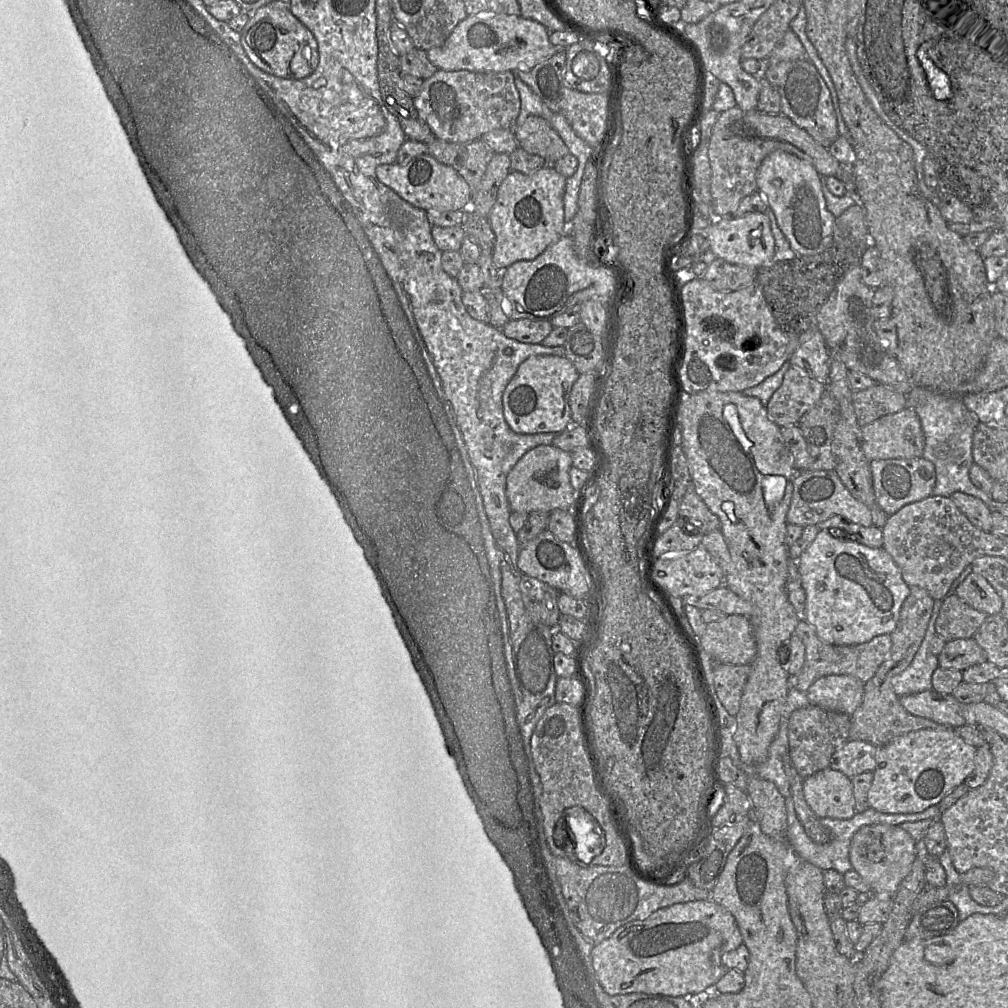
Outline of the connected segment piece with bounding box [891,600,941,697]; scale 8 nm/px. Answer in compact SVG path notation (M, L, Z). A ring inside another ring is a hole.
M935 600L925 636L909 666L896 675L891 686L898 697L933 690L932 675L939 667L938 658L931 652L930 642L936 635L935 622L941 600Z

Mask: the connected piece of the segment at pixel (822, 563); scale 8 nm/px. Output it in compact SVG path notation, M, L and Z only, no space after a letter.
M818 529L813 542L797 560L799 583L806 596L801 619L813 626L819 639L831 645L858 645L876 636L890 634L896 627L902 604L910 594L910 587L903 580L900 569L882 547L871 548L838 538L831 535L828 529Z

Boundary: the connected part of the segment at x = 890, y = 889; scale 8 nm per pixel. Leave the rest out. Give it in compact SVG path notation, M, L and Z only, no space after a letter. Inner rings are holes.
M899 825L864 826L854 834L849 850L853 869L870 886L870 891L878 897L894 897L900 883L911 871L916 857L917 842Z

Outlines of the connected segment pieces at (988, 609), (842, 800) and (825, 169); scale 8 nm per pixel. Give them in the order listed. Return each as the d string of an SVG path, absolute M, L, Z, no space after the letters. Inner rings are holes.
M970 573L957 586L954 593L968 605L988 616L1002 610L1001 597L981 574Z
M828 767L807 777L803 791L818 818L848 820L856 814L853 784L840 771Z
M738 106L723 111L715 123L709 141L708 157L712 170L710 193L715 217L731 216L739 202L758 190L756 175L764 158L775 150L782 150L812 164L823 177L834 176L848 181L845 167L829 150L817 143L806 131L780 114L766 114L758 110L743 111Z

